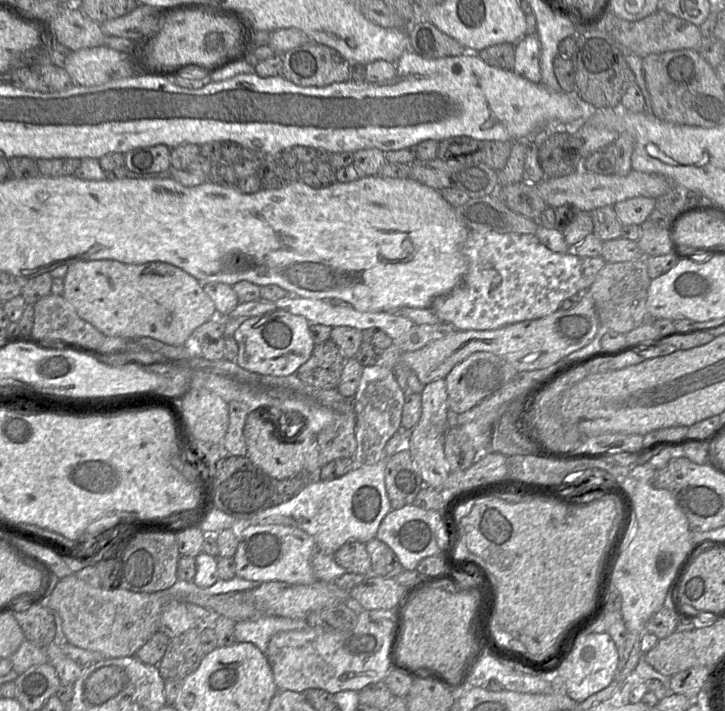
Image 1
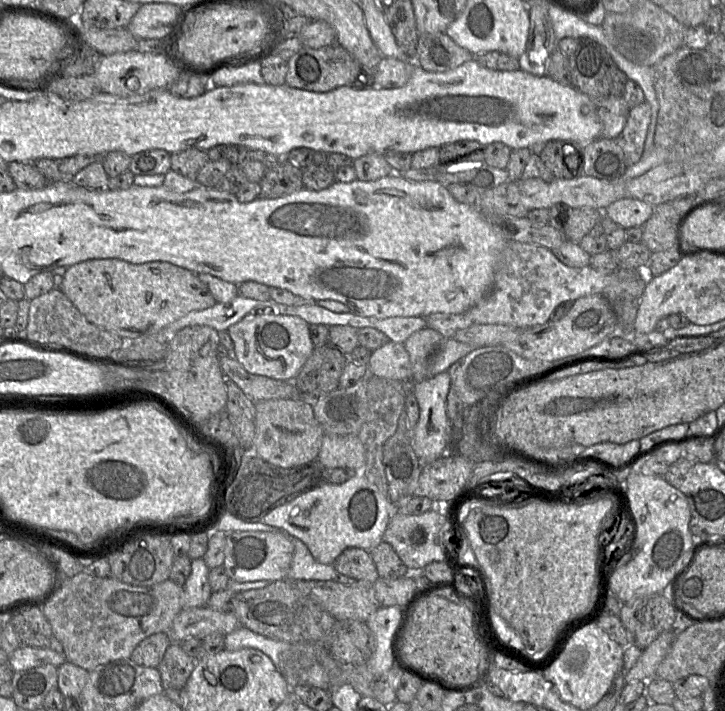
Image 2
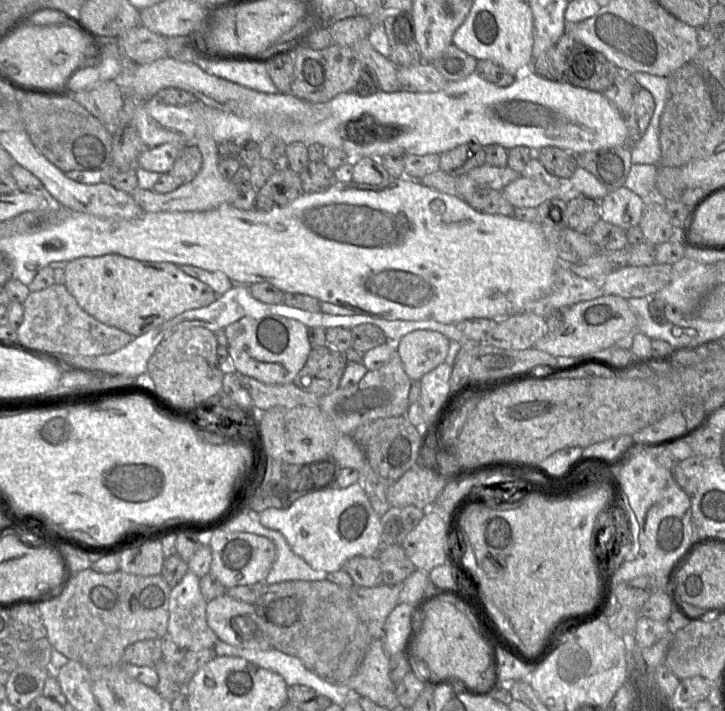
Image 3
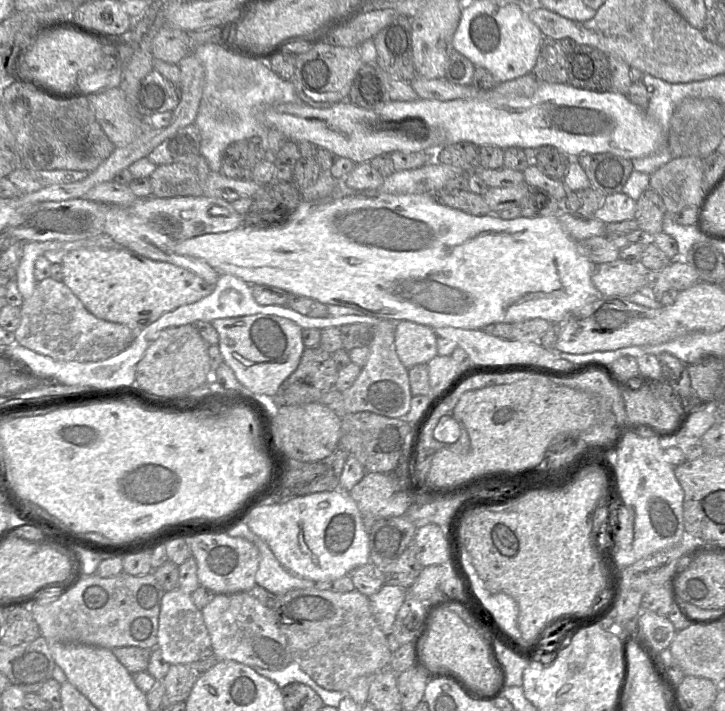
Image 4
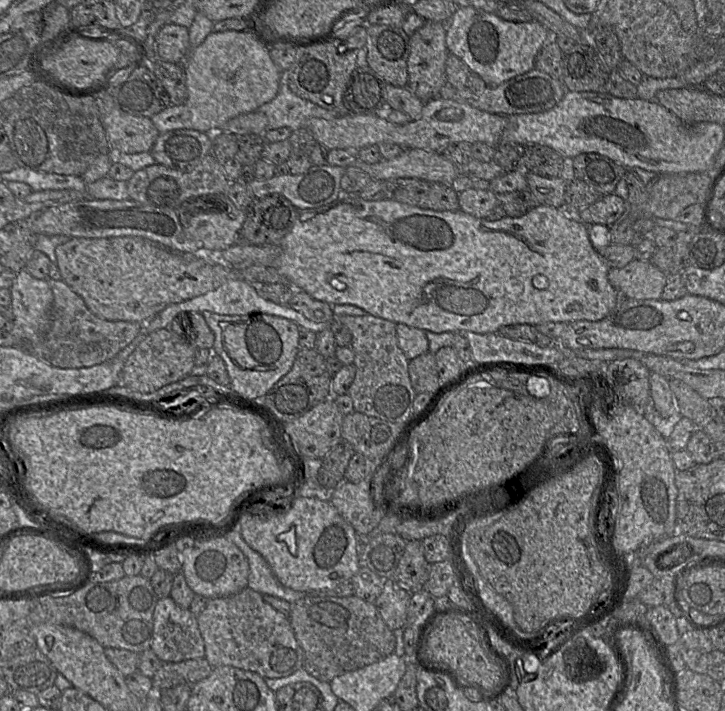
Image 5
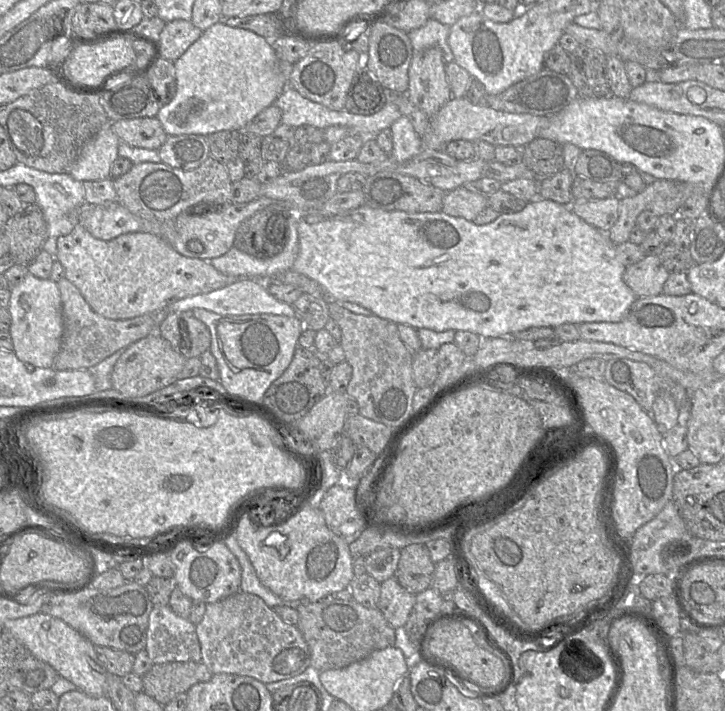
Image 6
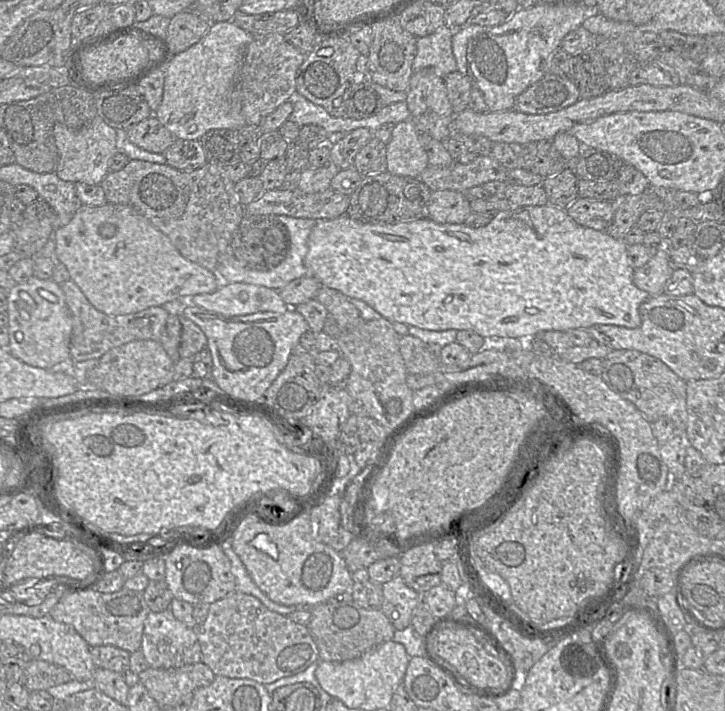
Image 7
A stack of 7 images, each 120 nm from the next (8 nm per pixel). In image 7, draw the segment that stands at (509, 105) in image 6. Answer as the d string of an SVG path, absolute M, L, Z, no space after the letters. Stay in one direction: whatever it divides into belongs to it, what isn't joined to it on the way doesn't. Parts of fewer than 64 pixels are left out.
M547 73L516 99L514 110L526 114L547 114L575 104L580 98L570 79Z

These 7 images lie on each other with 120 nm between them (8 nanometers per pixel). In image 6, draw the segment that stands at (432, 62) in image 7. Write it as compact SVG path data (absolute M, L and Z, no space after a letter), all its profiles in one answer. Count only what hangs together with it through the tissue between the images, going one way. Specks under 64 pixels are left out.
M429 18L420 28L408 32L414 52L423 51L432 46L439 46L445 55L445 62L453 60L453 53L448 44L450 26Z

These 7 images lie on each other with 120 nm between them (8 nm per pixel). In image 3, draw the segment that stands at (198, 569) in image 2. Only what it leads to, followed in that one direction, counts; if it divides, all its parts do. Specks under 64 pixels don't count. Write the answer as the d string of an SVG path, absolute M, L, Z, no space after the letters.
M188 571L180 582L172 587L169 596L169 619L165 637L169 637L176 645L187 651L212 649L218 641L206 620L207 601L200 592L199 580L197 575Z

